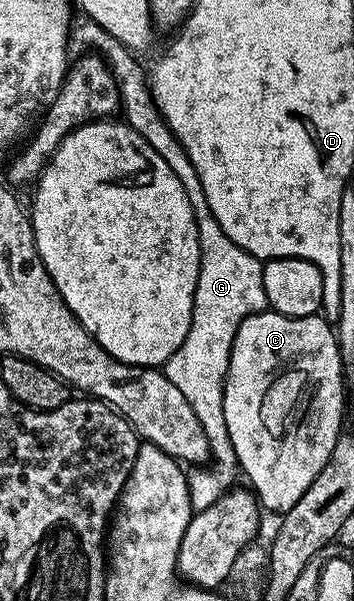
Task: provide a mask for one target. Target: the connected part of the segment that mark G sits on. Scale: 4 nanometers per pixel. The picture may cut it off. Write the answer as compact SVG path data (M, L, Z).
M81 17L78 23L76 20L72 24L69 33L69 53L73 57L80 57L86 53L100 53L103 56L105 62L109 65L109 70L113 72L121 88L120 110L125 111L125 115L123 115L124 122L128 123L131 129L135 129L135 133L139 133L139 137L143 137L143 141L147 141L147 145L151 145L151 149L155 149L155 153L159 153L159 157L163 157L163 161L167 161L167 165L171 165L171 173L175 173L175 177L179 177L179 181L183 185L183 193L187 193L187 201L191 201L191 209L197 226L199 257L201 258L199 261L199 277L197 278L195 297L193 298L191 329L187 329L187 337L183 341L183 345L179 345L179 349L175 349L175 353L171 353L171 357L165 362L163 370L166 377L171 381L171 385L176 385L179 393L183 393L183 397L187 397L191 409L195 409L195 417L199 417L199 425L203 425L203 433L207 433L213 468L210 471L193 469L187 475L191 505L194 512L202 511L211 505L215 505L215 501L219 501L219 497L223 497L225 492L234 486L233 478L238 478L239 475L235 449L231 445L231 437L227 437L227 421L223 421L225 374L229 368L231 345L235 341L237 326L249 315L266 310L269 307L267 293L263 289L265 263L260 259L256 259L251 253L244 251L239 245L235 245L235 241L231 241L231 237L227 237L227 233L223 233L219 221L215 221L215 213L211 213L211 209L207 205L203 185L199 185L199 173L195 173L195 167L191 165L183 145L177 140L175 133L171 133L171 129L165 124L164 117L159 113L153 95L149 92L146 68L144 66L141 68L140 63L137 61L138 56L122 45L115 37L111 37L111 33L103 30L94 19L88 17Z

